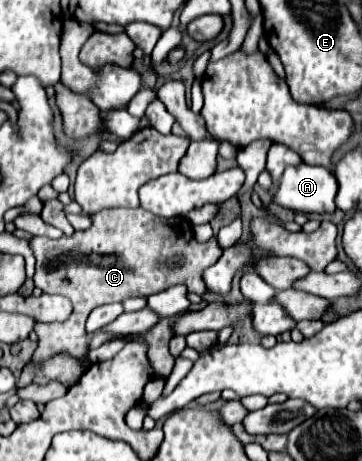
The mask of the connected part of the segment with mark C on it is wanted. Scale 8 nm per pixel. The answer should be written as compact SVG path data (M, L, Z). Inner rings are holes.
M112 208L92 214L92 222L92 228L74 232L72 236L62 236L58 240L30 240L30 248L36 256L34 284L46 294L68 296L74 310L68 322L36 324L34 332L38 336L38 348L18 378L24 380L24 386L34 380L34 364L42 364L62 352L72 354L74 358L86 354L84 322L94 308L108 302L120 302L126 296L156 294L176 284L186 284L188 292L204 296L208 288L202 284L200 270L216 264L222 256L222 248L214 236L202 244L194 240L192 226L190 222L186 224L186 218L166 220L140 208ZM172 254L184 254L188 262L184 262L184 266L176 266L176 270L160 270L160 266L154 264L160 262L160 258L172 258Z

